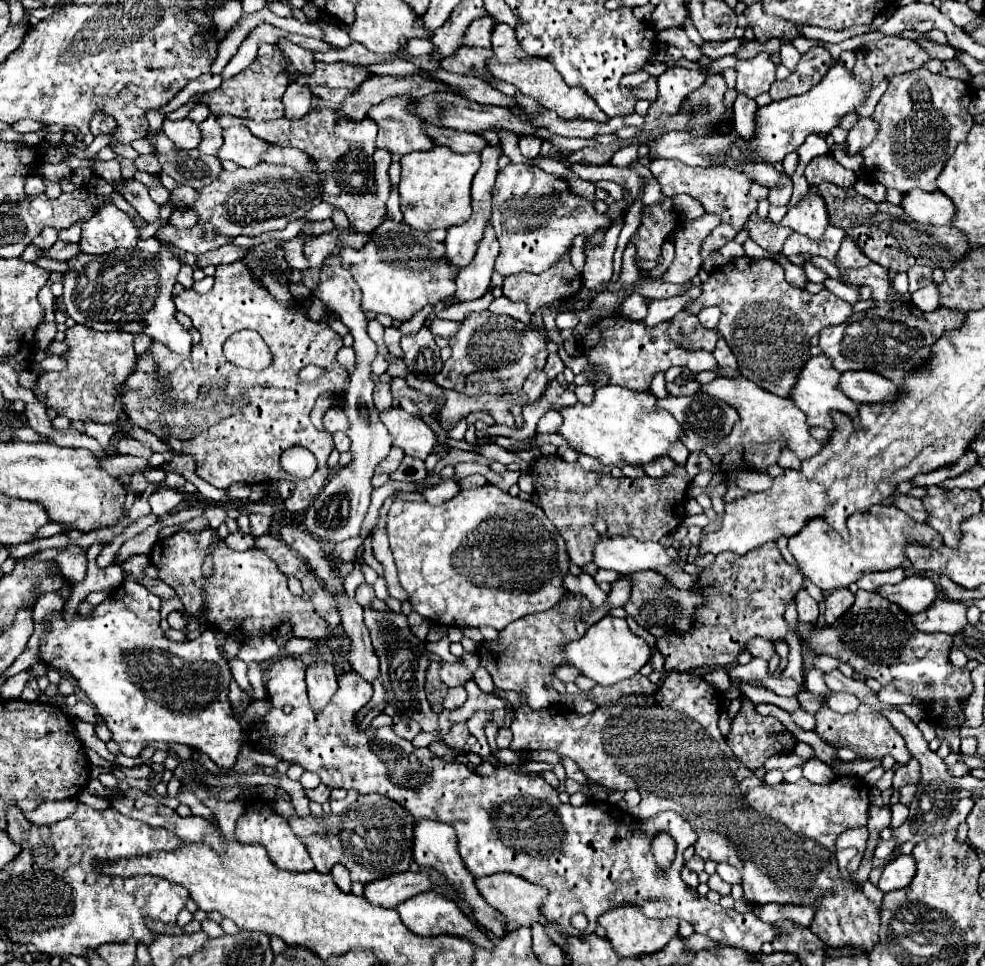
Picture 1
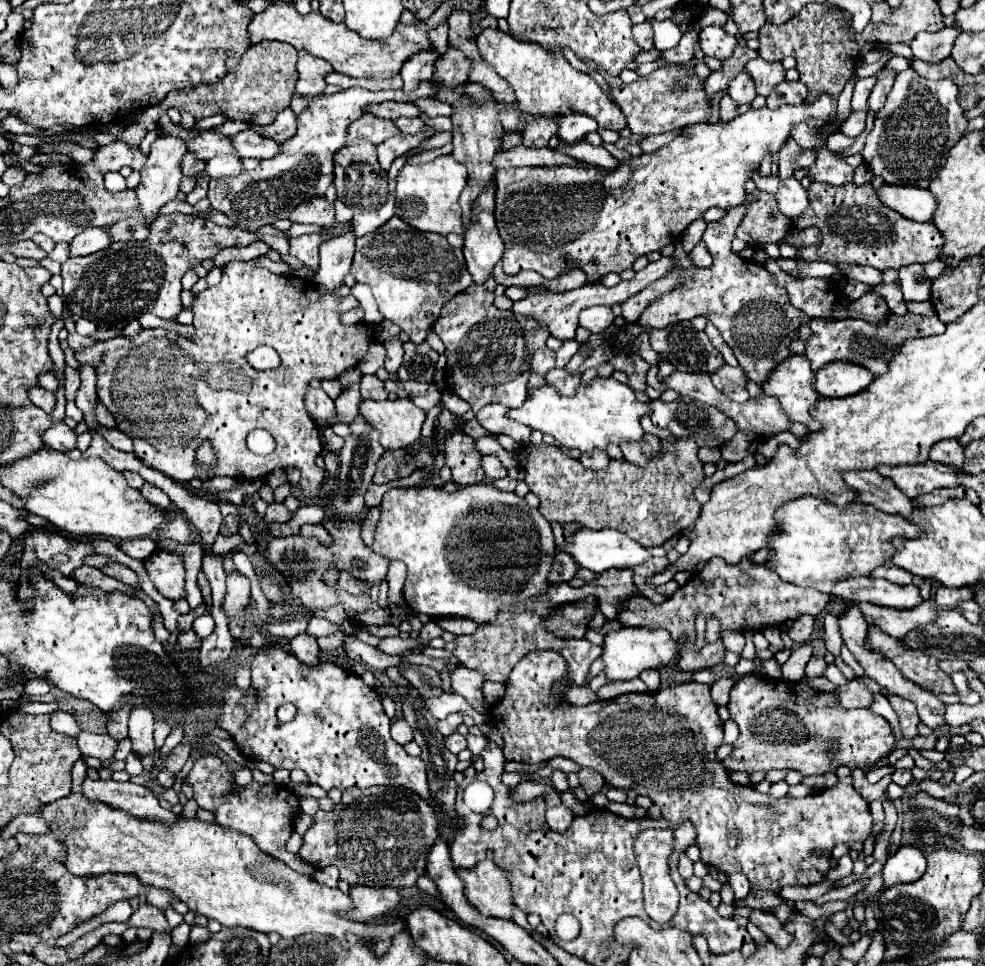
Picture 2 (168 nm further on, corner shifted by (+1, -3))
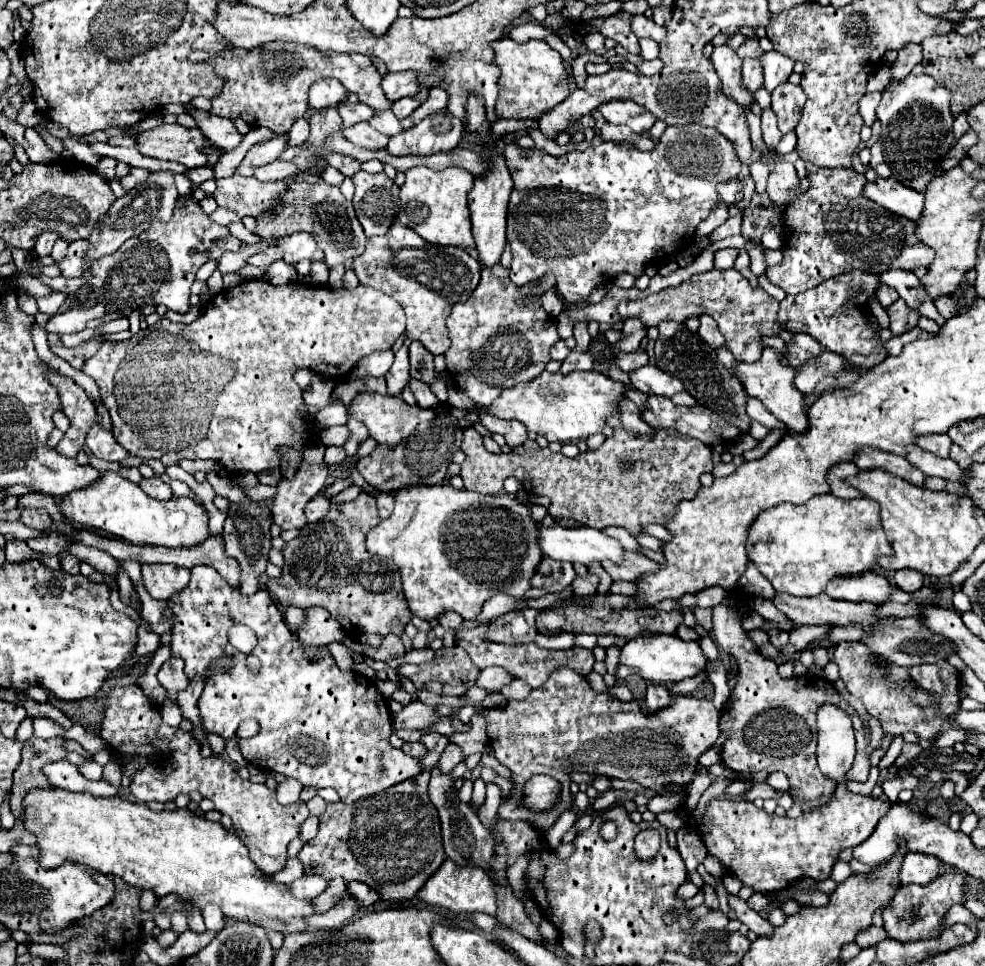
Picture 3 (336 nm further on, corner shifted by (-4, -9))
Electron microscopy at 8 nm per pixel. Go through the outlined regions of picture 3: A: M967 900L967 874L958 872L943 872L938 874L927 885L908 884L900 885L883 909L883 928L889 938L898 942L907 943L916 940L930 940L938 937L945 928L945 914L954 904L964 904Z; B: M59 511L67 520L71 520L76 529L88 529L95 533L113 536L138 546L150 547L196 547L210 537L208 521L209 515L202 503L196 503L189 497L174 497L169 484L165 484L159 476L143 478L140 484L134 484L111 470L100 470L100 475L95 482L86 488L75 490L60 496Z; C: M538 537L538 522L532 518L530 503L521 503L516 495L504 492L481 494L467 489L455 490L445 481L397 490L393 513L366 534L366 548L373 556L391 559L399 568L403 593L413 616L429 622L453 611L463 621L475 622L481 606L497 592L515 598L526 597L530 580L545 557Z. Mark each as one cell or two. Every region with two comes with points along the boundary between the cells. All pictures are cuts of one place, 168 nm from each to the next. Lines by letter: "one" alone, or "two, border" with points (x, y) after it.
A: one
B: two, border (138, 484), (147, 494), (159, 500), (174, 497)
C: one

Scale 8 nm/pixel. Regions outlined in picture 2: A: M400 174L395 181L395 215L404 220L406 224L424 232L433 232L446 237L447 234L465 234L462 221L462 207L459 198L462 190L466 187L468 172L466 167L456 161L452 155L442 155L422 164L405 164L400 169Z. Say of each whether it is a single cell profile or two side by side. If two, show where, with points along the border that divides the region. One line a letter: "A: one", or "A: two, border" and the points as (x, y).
A: one

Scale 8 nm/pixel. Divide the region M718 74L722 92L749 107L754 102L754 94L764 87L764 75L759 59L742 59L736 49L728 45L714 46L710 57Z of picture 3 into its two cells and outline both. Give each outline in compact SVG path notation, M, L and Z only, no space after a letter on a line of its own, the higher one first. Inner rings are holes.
M728 45L714 46L710 60L720 78L722 92L737 104L749 107L754 102L754 95L741 87L742 58L737 56L736 49Z
M742 59L741 87L752 95L764 87L764 75L759 59Z

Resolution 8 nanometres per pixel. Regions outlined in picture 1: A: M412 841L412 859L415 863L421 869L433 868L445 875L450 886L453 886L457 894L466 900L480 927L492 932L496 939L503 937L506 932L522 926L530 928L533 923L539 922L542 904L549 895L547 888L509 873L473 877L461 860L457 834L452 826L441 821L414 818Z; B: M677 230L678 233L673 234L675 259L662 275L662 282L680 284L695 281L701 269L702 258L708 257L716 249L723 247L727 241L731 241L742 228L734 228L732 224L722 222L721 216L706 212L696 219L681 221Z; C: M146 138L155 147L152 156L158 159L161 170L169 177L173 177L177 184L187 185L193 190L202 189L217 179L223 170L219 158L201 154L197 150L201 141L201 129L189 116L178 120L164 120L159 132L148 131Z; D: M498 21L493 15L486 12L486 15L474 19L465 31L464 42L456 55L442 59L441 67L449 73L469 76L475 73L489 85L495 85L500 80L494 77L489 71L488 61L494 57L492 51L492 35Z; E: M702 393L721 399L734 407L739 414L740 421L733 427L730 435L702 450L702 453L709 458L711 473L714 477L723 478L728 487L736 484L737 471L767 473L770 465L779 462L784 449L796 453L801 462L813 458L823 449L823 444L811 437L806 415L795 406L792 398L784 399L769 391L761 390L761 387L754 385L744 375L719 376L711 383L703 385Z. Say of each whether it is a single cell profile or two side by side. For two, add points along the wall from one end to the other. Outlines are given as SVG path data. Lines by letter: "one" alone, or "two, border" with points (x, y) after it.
A: two, border (475, 878), (476, 889), (502, 919), (503, 928), (506, 931)
B: two, border (722, 222), (702, 241), (700, 247), (700, 255), (702, 257)
C: two, border (162, 127), (162, 131), (176, 146), (196, 148)
D: two, border (462, 45), (477, 46), (491, 48)
E: one

